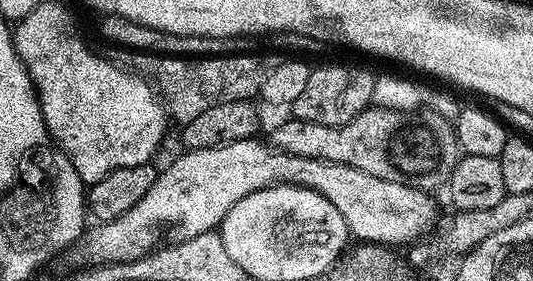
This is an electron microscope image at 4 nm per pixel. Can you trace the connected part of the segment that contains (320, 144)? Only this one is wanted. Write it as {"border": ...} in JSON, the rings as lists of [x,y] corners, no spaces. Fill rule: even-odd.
{"border":[[[369,107],[342,126],[324,126],[322,123],[304,122],[287,119],[274,133],[273,144],[277,148],[288,151],[292,155],[300,155],[308,159],[324,159],[332,163],[344,163],[348,167],[356,167],[360,171],[368,171],[368,175],[376,175],[376,179],[388,179],[392,183],[404,183],[413,189],[423,189],[433,194],[447,184],[456,167],[458,158],[463,156],[458,145],[458,136],[454,130],[453,120],[445,112],[417,107],[414,109],[386,109]]]}

